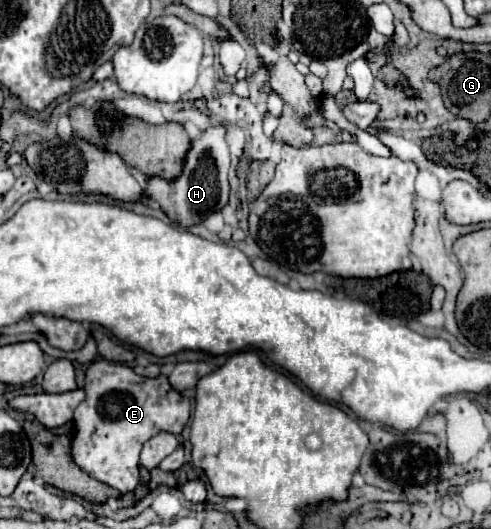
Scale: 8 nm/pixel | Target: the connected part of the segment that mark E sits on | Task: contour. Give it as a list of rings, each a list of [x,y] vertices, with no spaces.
[[[104,359],[88,367],[84,391],[86,399],[74,411],[74,463],[94,479],[116,487],[120,493],[134,491],[140,479],[138,455],[142,443],[160,431],[180,435],[190,417],[190,401],[174,391],[166,375],[154,379],[140,377],[128,365]]]

